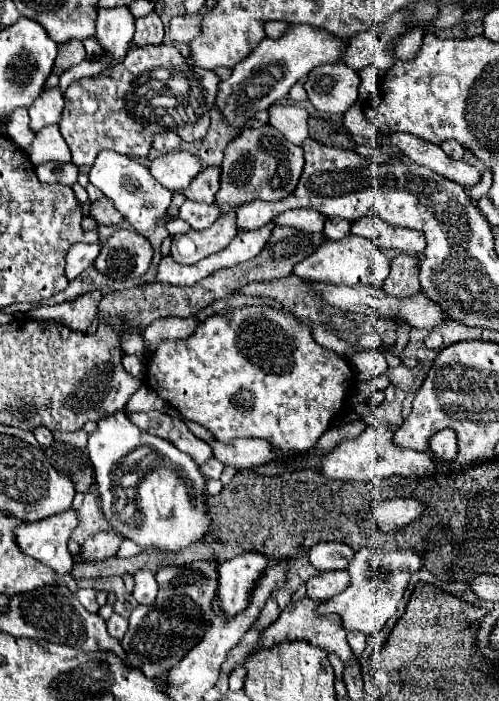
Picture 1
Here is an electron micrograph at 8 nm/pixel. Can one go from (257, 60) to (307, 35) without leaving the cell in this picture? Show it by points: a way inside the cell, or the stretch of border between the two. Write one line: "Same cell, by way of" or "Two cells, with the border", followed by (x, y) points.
Same cell, by way of (280, 50)

